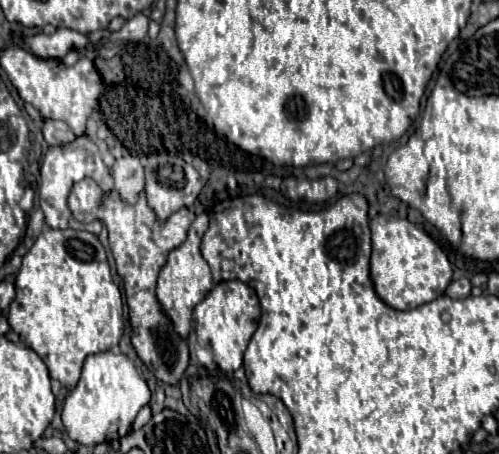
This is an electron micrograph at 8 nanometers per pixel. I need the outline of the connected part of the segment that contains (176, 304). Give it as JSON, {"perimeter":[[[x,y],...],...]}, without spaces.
{"perimeter":[[[200,214],[192,222],[192,226],[190,226],[186,242],[182,246],[178,246],[176,250],[170,252],[166,266],[160,270],[160,276],[158,276],[156,298],[158,298],[164,314],[172,320],[174,330],[178,332],[178,336],[182,340],[188,338],[194,306],[204,298],[204,290],[210,290],[212,288],[210,266],[208,266],[208,262],[204,262],[204,258],[200,254],[200,240],[202,240],[202,236],[204,236],[206,230],[208,230],[208,216],[206,214]]]}

